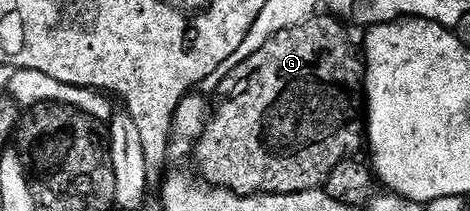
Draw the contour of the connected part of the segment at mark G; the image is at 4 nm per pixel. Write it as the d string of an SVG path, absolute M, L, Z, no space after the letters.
M315 16L313 18L309 18L304 24L296 24L292 28L288 28L284 32L280 32L273 38L272 40L268 40L268 44L264 44L264 48L260 48L256 52L252 52L252 56L248 56L248 60L244 60L243 62L237 63L233 68L234 71L231 72L230 75L227 76L226 79L222 82L222 87L219 88L218 94L222 99L219 100L218 106L213 107L212 113L210 115L209 122L206 123L206 127L204 128L204 132L198 138L198 141L194 143L194 149L192 151L192 162L196 167L196 173L198 177L205 180L207 184L209 184L212 188L217 188L219 190L230 190L233 194L295 194L296 192L304 192L305 190L316 190L319 189L325 183L326 177L332 172L332 168L336 168L336 164L340 164L345 158L355 157L359 153L358 149L363 149L364 146L364 122L356 122L356 118L354 118L354 114L352 114L352 110L350 110L350 106L338 106L338 104L320 104L320 100L322 102L326 102L326 94L328 96L334 96L336 98L336 94L332 94L332 86L336 84L338 86L338 82L340 82L340 86L342 86L342 82L346 82L346 70L350 70L350 68L360 68L360 72L366 72L366 67L364 65L363 55L360 53L359 47L358 50L354 47L354 42L350 39L350 34L345 30L344 27L341 26L343 24L337 17L334 16L325 16L326 18L321 18L321 16Z

